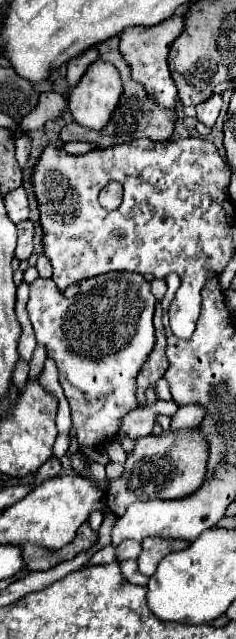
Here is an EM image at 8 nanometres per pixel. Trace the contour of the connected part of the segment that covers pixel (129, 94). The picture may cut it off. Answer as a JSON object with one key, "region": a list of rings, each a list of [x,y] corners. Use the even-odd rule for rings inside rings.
{"region":[[[115,35],[113,39],[107,39],[105,43],[99,43],[97,45],[97,49],[101,53],[101,59],[113,63],[119,69],[121,79],[123,79],[123,93],[121,93],[117,111],[113,111],[113,117],[111,117],[109,125],[105,129],[99,129],[99,131],[85,129],[85,127],[81,127],[77,123],[65,125],[59,131],[59,137],[61,137],[63,143],[67,143],[67,141],[87,141],[87,143],[95,143],[97,149],[105,149],[105,147],[111,147],[111,145],[117,145],[117,143],[129,143],[129,141],[143,139],[143,137],[145,139],[151,139],[151,141],[169,141],[171,139],[173,129],[175,129],[175,121],[177,121],[177,111],[157,105],[149,97],[149,93],[145,91],[145,87],[141,87],[141,83],[137,83],[137,81],[131,79],[129,63],[125,63],[125,57],[121,55],[117,43],[119,43],[119,35]]]}

